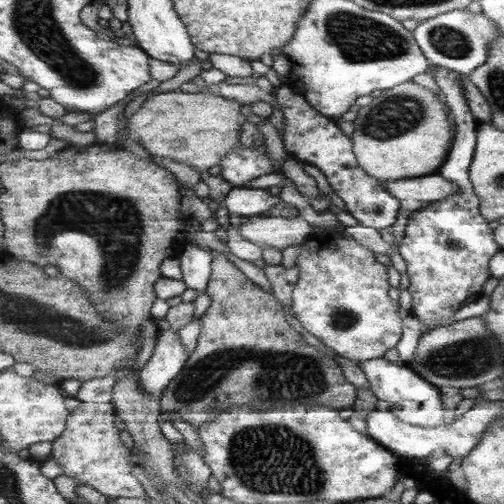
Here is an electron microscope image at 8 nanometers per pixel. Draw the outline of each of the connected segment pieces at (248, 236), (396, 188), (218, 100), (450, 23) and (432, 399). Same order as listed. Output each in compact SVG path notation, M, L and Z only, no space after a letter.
M272 215L248 217L239 228L239 234L244 239L261 249L270 246L277 250L302 244L308 237L312 237L312 232L313 225L299 215L291 218Z
M440 174L381 182L381 186L388 192L393 192L393 195L399 200L415 198L415 200L421 200L424 206L425 202L430 204L435 201L449 199L449 197L457 195L457 191L459 191L457 184L451 184L451 180L443 178Z
M172 91L148 96L139 110L131 115L128 134L143 142L150 154L170 158L195 167L199 172L219 165L241 142L241 123L247 124L248 107L212 93L187 94Z
M467 8L424 20L412 33L425 57L428 58L430 66L448 68L449 71L469 77L477 67L487 62L491 52L489 44L502 32L485 13L475 14Z
M385 358L360 360L359 367L370 384L370 390L378 399L388 403L391 412L394 412L403 422L413 426L441 426L451 421L451 410L445 406L441 389L431 384L408 364L399 365Z

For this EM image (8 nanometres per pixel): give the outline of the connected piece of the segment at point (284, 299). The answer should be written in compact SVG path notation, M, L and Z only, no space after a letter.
M297 263L290 268L266 264L262 270L272 287L275 298L281 302L281 305L287 306L289 312L293 315L295 312L292 307L292 291L299 279Z

